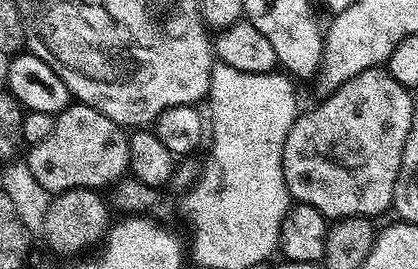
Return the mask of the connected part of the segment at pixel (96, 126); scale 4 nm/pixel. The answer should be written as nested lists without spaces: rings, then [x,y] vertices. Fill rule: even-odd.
[[[71,104],[55,117],[48,140],[40,140],[40,144],[29,147],[30,155],[24,158],[24,163],[39,184],[54,196],[64,190],[110,188],[127,177],[129,143],[127,131],[108,116],[91,106]]]

